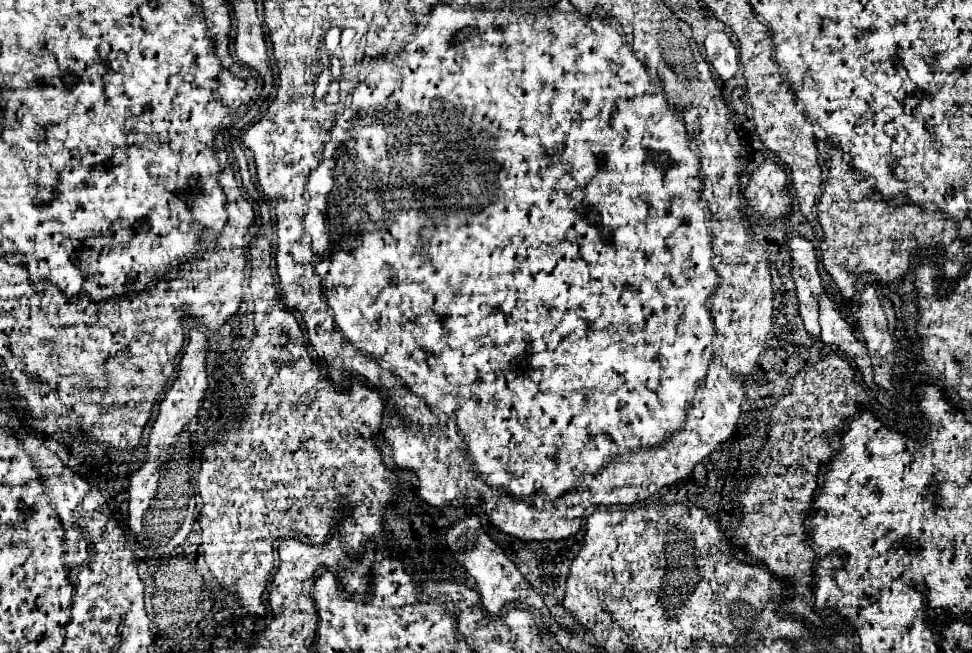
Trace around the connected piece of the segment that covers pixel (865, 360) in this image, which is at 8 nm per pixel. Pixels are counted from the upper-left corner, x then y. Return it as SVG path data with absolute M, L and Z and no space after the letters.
M821 294L819 306L821 306L821 318L819 318L819 322L821 322L821 340L827 346L833 346L833 348L845 352L847 356L851 356L860 372L869 372L871 370L871 360L869 360L865 344L859 342L853 336L849 324L843 322L843 318L835 310L835 306L827 298L827 294Z

